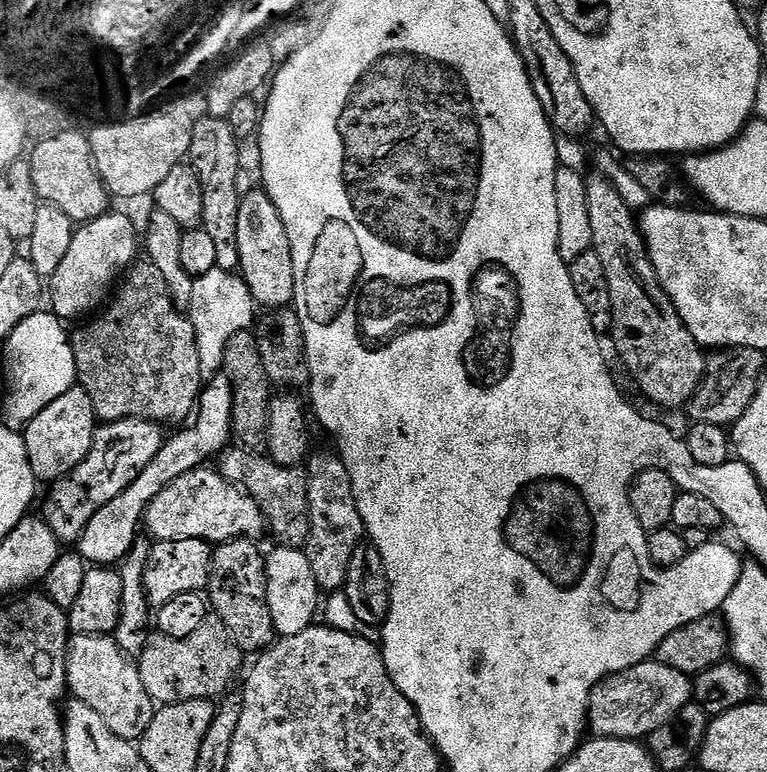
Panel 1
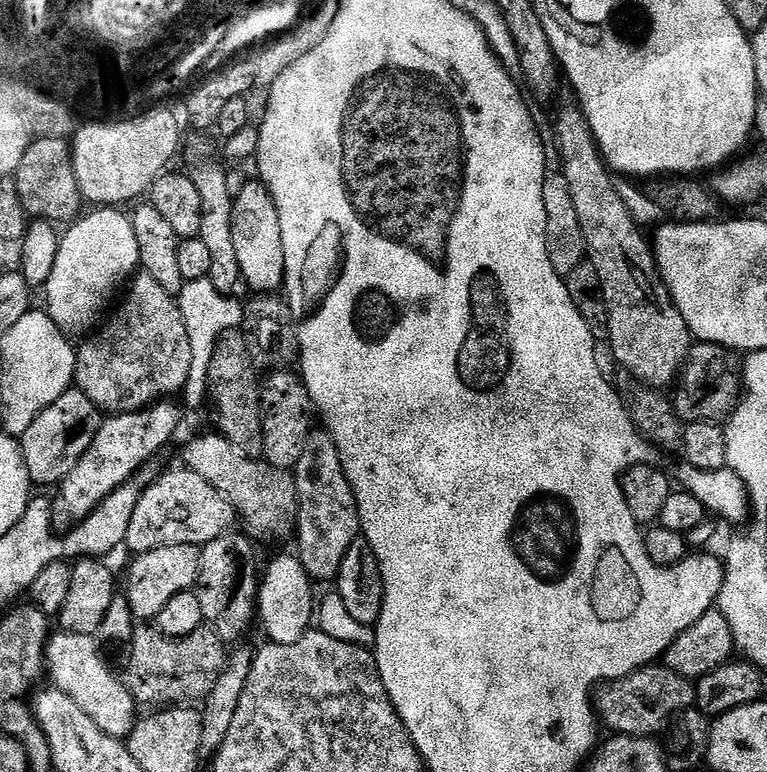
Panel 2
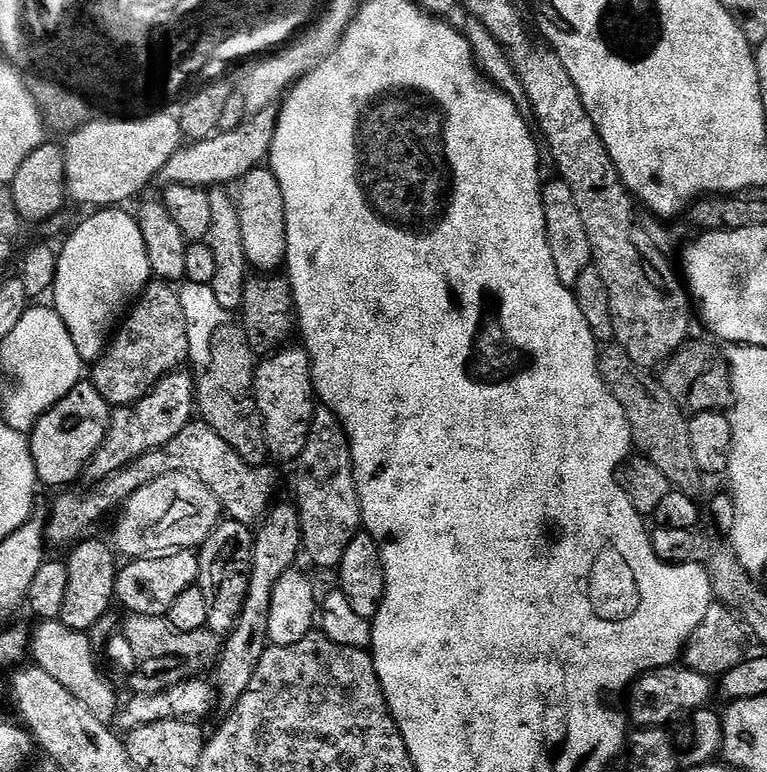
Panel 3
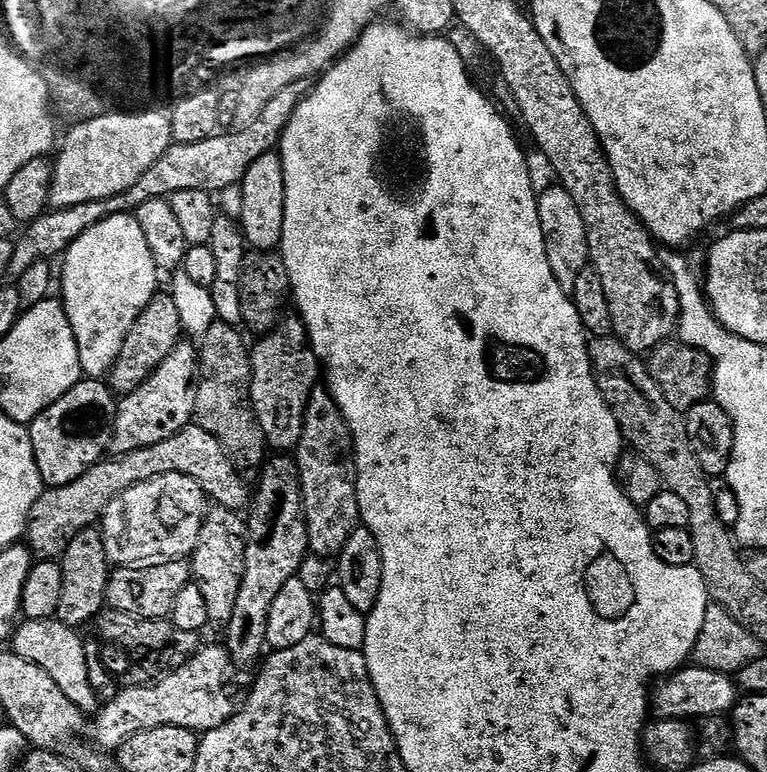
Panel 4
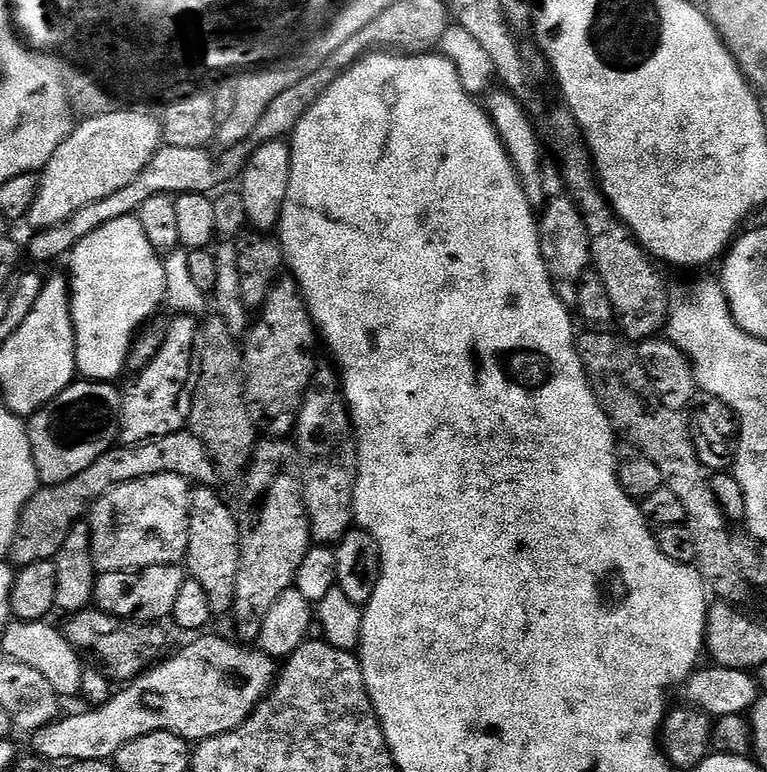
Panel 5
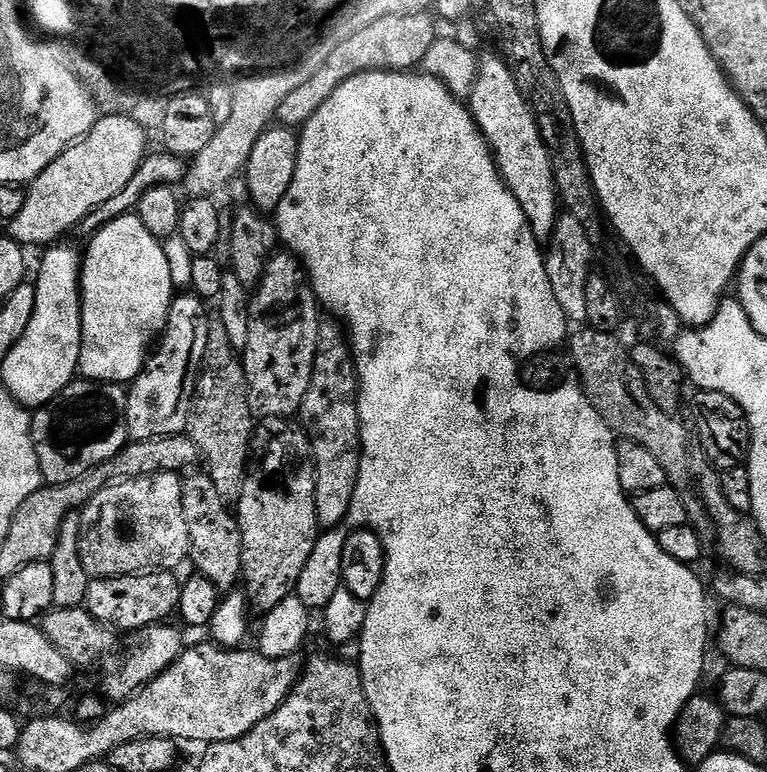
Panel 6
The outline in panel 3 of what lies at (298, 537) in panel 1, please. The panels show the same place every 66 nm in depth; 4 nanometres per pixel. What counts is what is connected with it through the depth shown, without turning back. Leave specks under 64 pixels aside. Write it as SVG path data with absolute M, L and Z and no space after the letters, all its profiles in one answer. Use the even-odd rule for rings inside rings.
M187 424L177 436L166 442L166 446L142 454L122 470L92 486L89 492L61 491L57 495L61 496L52 504L52 513L46 516L47 543L75 545L87 533L84 532L87 528L94 527L107 512L115 513L135 492L142 490L142 486L154 482L159 476L175 472L185 472L205 483L231 519L249 526L255 525L273 507L272 495L276 492L275 474L268 468L256 466L238 455L236 448L230 446L230 442L226 442L226 438L217 434L209 424Z

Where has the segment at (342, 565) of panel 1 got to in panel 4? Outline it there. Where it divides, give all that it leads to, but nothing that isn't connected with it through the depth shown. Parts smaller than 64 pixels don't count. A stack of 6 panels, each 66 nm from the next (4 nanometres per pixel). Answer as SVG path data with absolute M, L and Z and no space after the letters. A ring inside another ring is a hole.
M327 387L312 389L308 409L304 412L304 433L296 443L294 455L296 472L300 475L298 495L304 510L311 555L316 558L335 557L358 527L358 509L352 432Z

